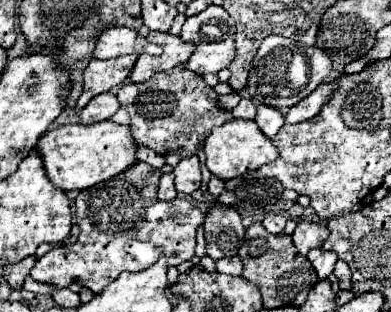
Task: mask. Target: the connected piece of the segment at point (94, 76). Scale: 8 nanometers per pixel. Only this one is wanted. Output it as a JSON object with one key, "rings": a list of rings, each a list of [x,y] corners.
{"rings":[[[125,55],[125,57],[117,57],[117,59],[105,59],[105,61],[93,59],[83,73],[83,93],[75,105],[75,113],[81,113],[81,109],[95,95],[121,85],[127,79],[135,61],[137,61],[137,55]]]}

